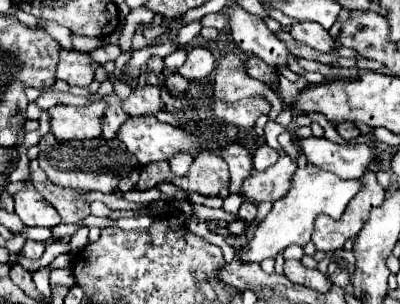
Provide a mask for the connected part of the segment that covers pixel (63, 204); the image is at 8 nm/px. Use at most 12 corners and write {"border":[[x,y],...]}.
{"border":[[36,160],[30,176],[36,190],[58,210],[64,224],[82,222],[88,204],[76,202],[82,192],[52,184]]}

